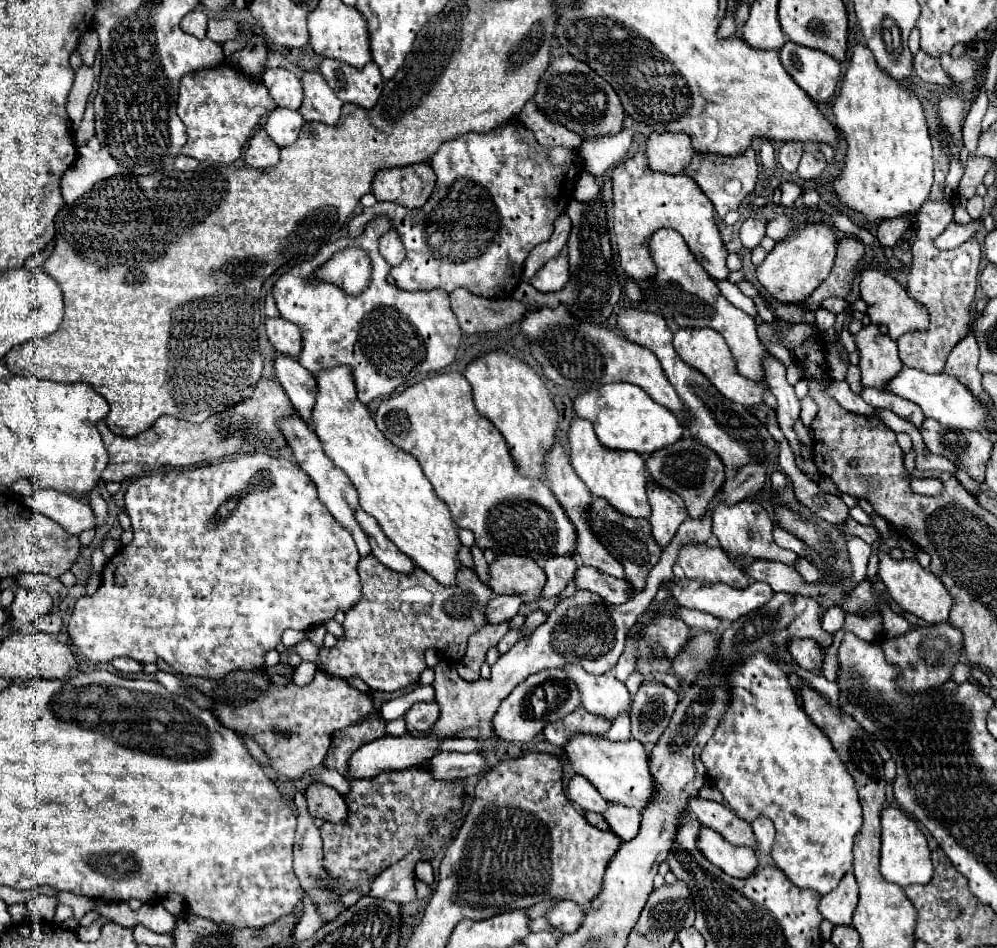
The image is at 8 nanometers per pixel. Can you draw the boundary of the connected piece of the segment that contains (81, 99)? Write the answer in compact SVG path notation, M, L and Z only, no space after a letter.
M81 66L75 72L75 84L73 84L73 90L69 94L69 104L67 104L67 114L71 118L71 130L77 130L91 90L93 90L93 68Z

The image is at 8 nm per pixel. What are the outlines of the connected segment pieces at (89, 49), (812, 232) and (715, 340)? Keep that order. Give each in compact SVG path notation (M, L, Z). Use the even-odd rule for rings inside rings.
M87 30L81 40L79 40L77 51L83 58L83 64L93 64L93 58L99 50L99 38L97 38L97 32L95 30Z
M807 222L797 226L793 234L775 244L761 266L757 266L757 280L781 302L805 300L831 272L837 252L837 232L823 222Z
M679 328L673 334L673 346L675 346L675 350L677 350L677 354L681 356L683 362L697 368L701 374L705 374L709 378L709 382L731 402L743 404L745 408L751 408L751 406L757 406L757 404L763 402L761 386L751 382L749 378L737 374L735 360L729 352L729 346L725 344L725 340L719 332L715 332L711 328Z

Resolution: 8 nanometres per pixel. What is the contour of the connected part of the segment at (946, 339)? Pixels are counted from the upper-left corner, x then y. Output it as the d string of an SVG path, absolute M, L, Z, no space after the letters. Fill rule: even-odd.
M939 200L939 202L925 202L917 214L917 238L911 248L913 252L913 266L907 278L907 292L917 302L925 304L929 310L931 322L929 330L925 332L907 332L899 336L899 356L905 366L919 368L929 374L943 372L945 362L953 346L967 336L969 332L969 308L975 298L977 290L977 270L981 262L981 246L975 238L969 238L963 246L955 250L937 250L933 248L933 238L939 236L945 226L953 220L955 202L953 200Z

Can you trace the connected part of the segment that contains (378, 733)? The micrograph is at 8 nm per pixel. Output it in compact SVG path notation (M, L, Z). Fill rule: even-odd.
M373 714L373 716L365 718L365 720L349 726L347 730L333 732L331 748L329 748L327 756L325 756L325 766L329 770L337 770L339 774L343 774L347 778L349 758L365 742L373 742L375 738L383 738L387 734L385 726L387 726L387 720L381 718L379 714Z

